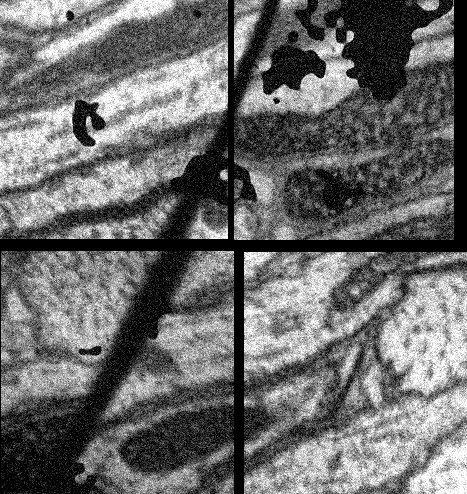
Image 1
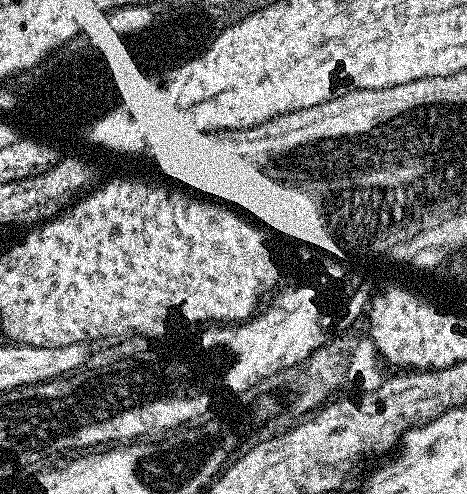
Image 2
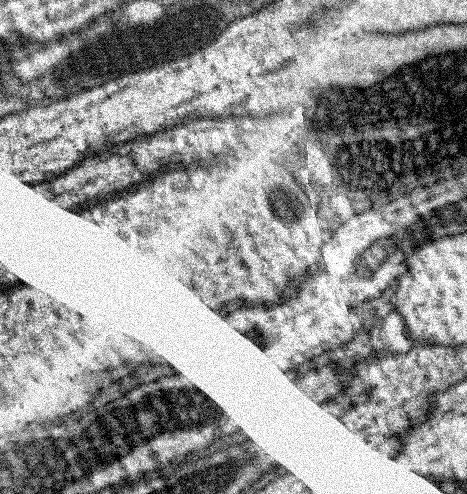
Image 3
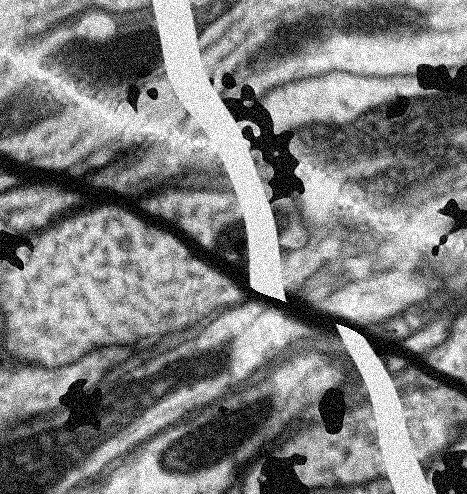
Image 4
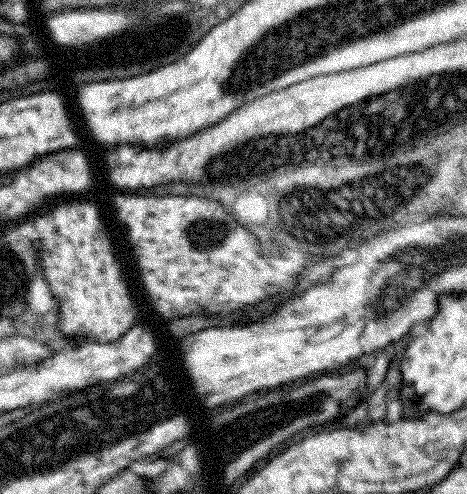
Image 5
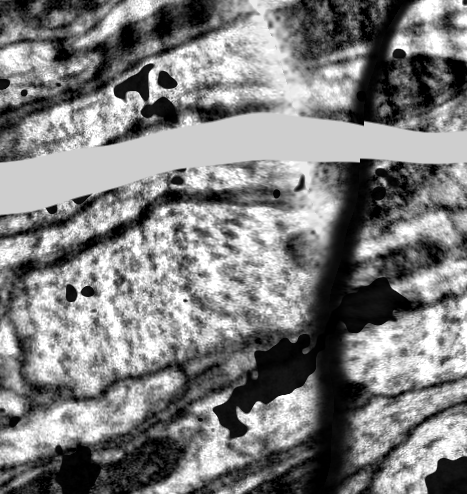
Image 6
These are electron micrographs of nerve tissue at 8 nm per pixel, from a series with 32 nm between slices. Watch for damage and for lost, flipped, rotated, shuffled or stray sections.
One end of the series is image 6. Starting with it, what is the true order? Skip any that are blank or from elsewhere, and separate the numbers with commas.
6, 5, 1, 4, 3, 2

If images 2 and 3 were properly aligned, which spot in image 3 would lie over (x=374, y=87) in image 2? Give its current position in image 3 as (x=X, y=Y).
(x=388, y=34)

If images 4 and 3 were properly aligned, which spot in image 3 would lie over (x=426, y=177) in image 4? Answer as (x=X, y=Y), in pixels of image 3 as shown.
(x=463, y=152)

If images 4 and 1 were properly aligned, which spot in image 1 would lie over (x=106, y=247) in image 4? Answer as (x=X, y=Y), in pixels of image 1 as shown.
(x=134, y=270)

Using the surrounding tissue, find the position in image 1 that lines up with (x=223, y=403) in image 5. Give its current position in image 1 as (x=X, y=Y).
(x=192, y=387)

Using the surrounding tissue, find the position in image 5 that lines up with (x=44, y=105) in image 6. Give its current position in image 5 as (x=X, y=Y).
(x=7, y=99)

